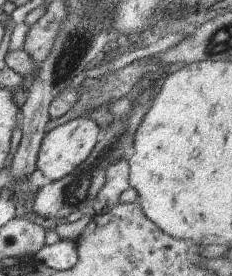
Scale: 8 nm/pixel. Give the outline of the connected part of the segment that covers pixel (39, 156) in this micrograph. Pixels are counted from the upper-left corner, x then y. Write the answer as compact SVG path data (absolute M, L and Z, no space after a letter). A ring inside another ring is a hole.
M77 117L66 124L58 125L48 133L44 133L43 140L36 154L36 169L51 181L72 173L89 156L98 139L100 128L94 120L87 117Z

